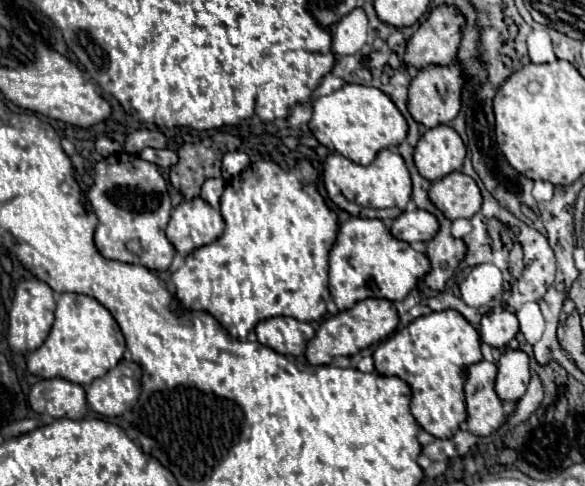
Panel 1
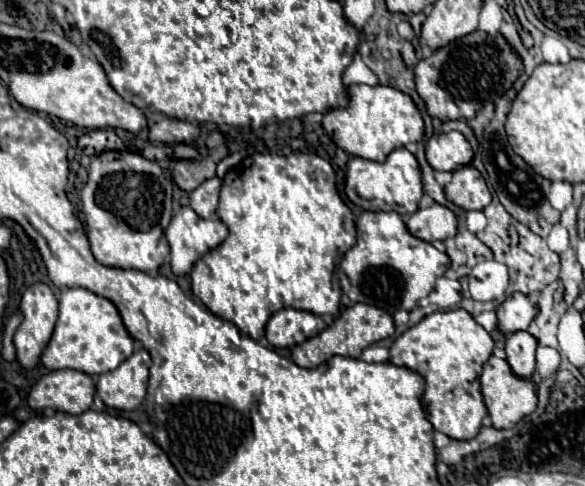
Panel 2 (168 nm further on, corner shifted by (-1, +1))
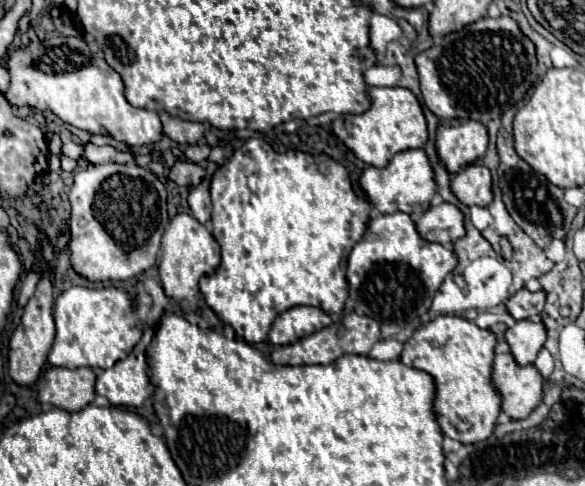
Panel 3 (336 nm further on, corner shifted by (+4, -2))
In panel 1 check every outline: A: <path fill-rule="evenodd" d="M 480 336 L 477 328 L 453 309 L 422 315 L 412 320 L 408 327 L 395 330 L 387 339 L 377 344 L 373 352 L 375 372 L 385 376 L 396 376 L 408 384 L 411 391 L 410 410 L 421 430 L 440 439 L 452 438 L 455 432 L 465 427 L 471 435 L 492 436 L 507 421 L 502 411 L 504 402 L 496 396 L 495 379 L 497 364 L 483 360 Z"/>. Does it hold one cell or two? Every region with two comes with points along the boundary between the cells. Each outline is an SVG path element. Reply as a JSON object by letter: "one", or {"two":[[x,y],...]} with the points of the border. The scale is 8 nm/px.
{"A":{"two":[[483,360],[470,364],[465,370],[463,393],[466,417],[464,425]]}}

